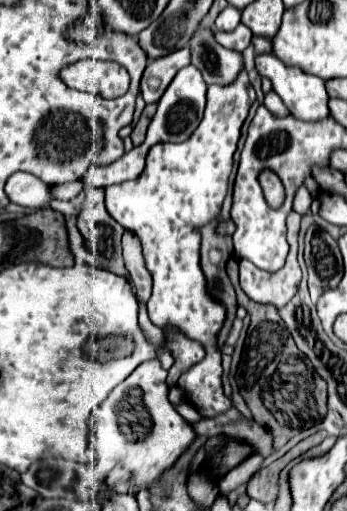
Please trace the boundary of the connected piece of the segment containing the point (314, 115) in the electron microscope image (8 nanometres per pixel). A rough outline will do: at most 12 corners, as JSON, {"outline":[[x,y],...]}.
{"outline":[[274,54],[255,66],[289,112],[305,122],[329,118],[325,80],[287,68]]}

